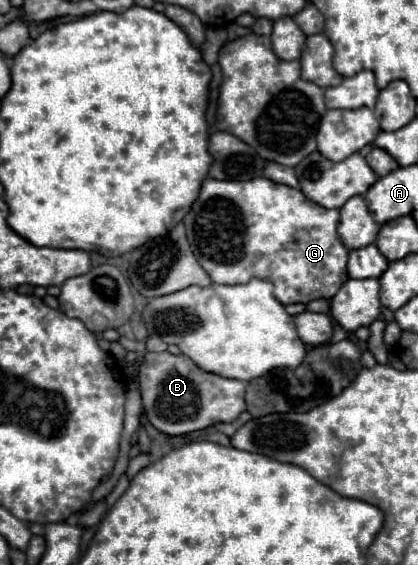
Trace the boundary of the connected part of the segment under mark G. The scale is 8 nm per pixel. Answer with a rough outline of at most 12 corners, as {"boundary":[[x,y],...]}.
{"boundary":[[266,177],[206,179],[184,217],[214,283],[282,305],[348,279],[338,211]]}

